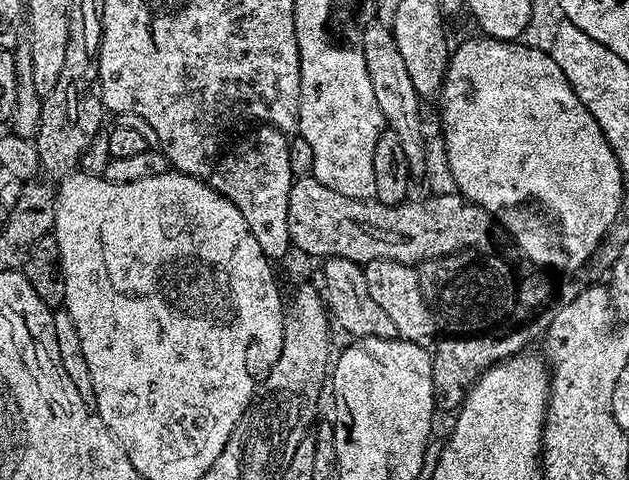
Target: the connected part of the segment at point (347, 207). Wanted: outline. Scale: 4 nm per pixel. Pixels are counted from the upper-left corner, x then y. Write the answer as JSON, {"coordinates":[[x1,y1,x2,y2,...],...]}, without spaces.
{"coordinates":[[311,176,293,181,288,201,288,237,295,249,313,258,338,257,362,265,362,205,359,198,344,196]]}

